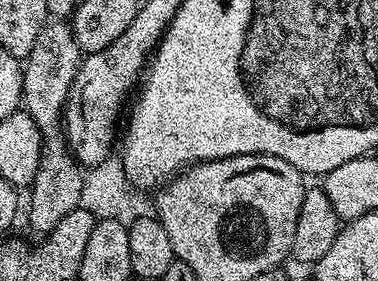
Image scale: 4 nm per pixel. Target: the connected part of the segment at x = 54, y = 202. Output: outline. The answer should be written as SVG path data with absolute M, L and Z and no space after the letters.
M47 22L37 34L33 48L25 59L23 69L22 107L37 122L43 135L41 162L37 174L29 186L31 197L26 197L27 224L38 234L46 234L65 218L74 208L80 207L84 186L84 169L77 163L67 144L67 133L63 131L63 107L67 104L73 78L79 69L81 53L70 23Z

